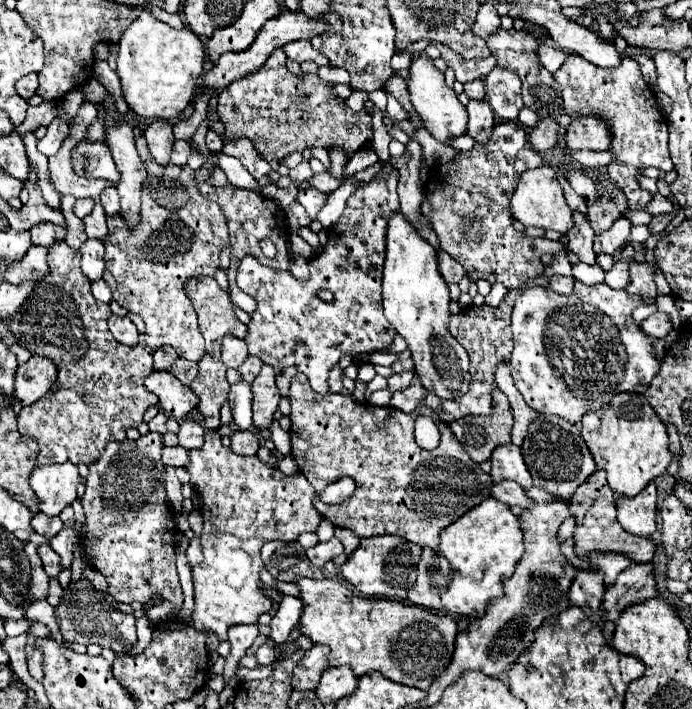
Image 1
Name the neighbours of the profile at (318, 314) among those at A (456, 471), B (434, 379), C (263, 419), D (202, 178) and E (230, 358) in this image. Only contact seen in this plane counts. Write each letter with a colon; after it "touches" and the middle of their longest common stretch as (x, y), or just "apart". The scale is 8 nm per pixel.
A: touches (309, 383)
B: touches (382, 276)
C: touches (274, 378)
D: touches (259, 263)
E: touches (246, 347)

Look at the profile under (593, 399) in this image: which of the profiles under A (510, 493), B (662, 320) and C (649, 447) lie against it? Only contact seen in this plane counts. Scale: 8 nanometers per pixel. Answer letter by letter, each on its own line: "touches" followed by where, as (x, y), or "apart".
A: apart
B: touches (644, 331)
C: touches (627, 391)

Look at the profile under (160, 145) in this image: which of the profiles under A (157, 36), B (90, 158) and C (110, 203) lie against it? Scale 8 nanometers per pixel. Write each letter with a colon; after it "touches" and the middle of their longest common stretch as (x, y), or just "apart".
A: touches (158, 118)
B: apart
C: apart

